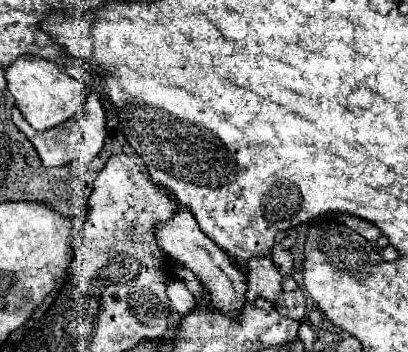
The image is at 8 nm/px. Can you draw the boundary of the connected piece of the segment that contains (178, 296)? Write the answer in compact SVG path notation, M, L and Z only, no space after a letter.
M174 278L166 286L166 294L170 298L170 308L182 316L186 316L194 308L194 296L188 292L186 284L180 278Z

